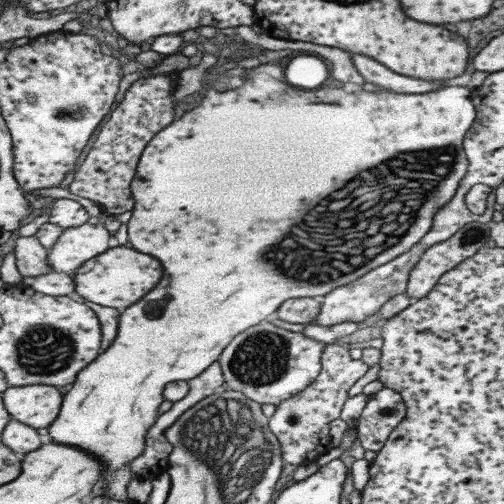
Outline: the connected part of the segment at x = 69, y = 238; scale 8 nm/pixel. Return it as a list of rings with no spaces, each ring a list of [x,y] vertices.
[[[103,221],[71,227],[50,251],[51,267],[53,271],[73,273],[90,259],[109,251],[111,240],[110,229]]]

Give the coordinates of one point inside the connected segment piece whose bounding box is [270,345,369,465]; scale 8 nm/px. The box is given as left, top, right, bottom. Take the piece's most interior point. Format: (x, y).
(300, 423)

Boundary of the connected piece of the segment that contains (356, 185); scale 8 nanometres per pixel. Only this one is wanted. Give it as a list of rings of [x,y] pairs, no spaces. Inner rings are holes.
[[[211,68],[207,69],[204,74],[207,91],[201,99],[200,105],[196,105],[195,110],[191,110],[191,112],[185,112],[176,122],[159,132],[159,135],[155,135],[146,151],[143,152],[138,174],[135,176],[134,183],[131,184],[136,202],[132,210],[132,217],[127,222],[129,240],[131,240],[133,248],[139,248],[139,252],[147,252],[151,256],[157,256],[163,262],[169,282],[155,288],[155,292],[149,292],[149,296],[145,296],[145,300],[139,300],[139,304],[122,310],[118,339],[97,359],[87,365],[81,374],[78,374],[70,391],[65,394],[66,399],[63,401],[62,411],[55,422],[48,427],[48,436],[52,442],[83,448],[85,452],[91,452],[91,456],[97,456],[99,460],[103,460],[103,464],[107,464],[105,485],[100,485],[96,494],[109,494],[115,500],[130,500],[127,486],[135,477],[132,464],[143,454],[147,435],[161,414],[159,408],[166,400],[167,384],[178,380],[193,380],[196,376],[202,375],[211,364],[218,362],[223,351],[230,346],[238,334],[263,323],[267,316],[278,312],[286,300],[326,295],[334,288],[359,279],[359,276],[365,274],[367,270],[377,268],[379,264],[393,260],[395,256],[401,254],[401,250],[407,252],[431,228],[435,212],[451,201],[459,186],[459,180],[467,172],[467,159],[461,142],[466,131],[474,122],[475,108],[471,104],[470,91],[465,87],[447,86],[440,90],[411,95],[393,94],[393,92],[387,91],[387,94],[383,94],[383,92],[371,92],[371,94],[369,92],[355,92],[355,96],[353,96],[353,94],[345,94],[339,90],[339,108],[337,108],[337,88],[323,88],[323,94],[321,94],[321,88],[309,90],[311,94],[307,96],[309,102],[305,106],[305,90],[297,90],[291,84],[281,82],[271,76],[265,76],[265,74],[257,74],[257,78],[247,80],[242,88],[228,92],[218,92],[211,88],[211,82],[213,82]],[[305,252],[313,252],[313,256],[317,254],[317,256],[325,258],[325,264],[329,264],[329,266],[323,266],[323,262],[319,266],[309,266],[305,260],[299,260],[301,256],[305,256]]]

